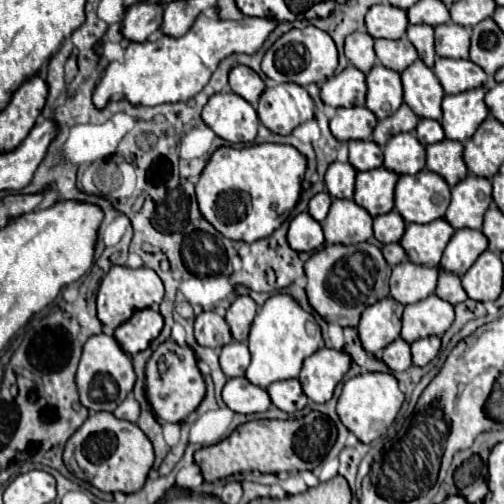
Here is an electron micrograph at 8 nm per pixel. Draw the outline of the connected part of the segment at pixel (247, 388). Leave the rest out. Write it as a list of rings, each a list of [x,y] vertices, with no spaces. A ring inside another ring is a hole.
[[[230,378],[222,390],[222,400],[230,410],[240,414],[266,412],[272,406],[266,390],[254,386],[246,378]]]

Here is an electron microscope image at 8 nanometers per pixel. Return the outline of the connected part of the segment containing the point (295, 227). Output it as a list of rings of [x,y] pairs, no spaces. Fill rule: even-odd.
[[[298,214],[288,228],[288,244],[296,252],[314,252],[324,244],[322,226],[308,214]]]

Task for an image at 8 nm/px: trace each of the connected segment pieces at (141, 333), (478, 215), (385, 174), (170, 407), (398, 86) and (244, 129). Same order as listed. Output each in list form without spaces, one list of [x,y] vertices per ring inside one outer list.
[[[146,308],[146,310],[138,310],[134,312],[134,316],[130,320],[126,320],[124,324],[120,324],[114,330],[114,338],[118,340],[118,344],[122,346],[122,350],[126,354],[136,354],[142,352],[150,346],[150,342],[154,338],[158,338],[160,330],[162,330],[162,316],[160,312]]]
[[[466,176],[452,188],[452,202],[444,214],[444,220],[454,228],[482,228],[484,212],[492,202],[492,186],[486,178]]]
[[[386,168],[358,172],[354,202],[362,206],[372,218],[380,214],[388,214],[394,208],[396,182],[398,182],[398,176]]]
[[[172,340],[160,344],[146,364],[146,394],[158,418],[166,422],[182,422],[188,418],[206,396],[204,378],[196,366],[196,356],[188,346],[178,346]]]
[[[376,64],[366,74],[366,108],[376,114],[378,120],[384,120],[392,116],[400,104],[402,104],[402,82],[400,74],[394,70],[384,68],[382,64]]]
[[[214,94],[204,110],[202,120],[226,142],[246,144],[256,138],[258,114],[238,94]]]

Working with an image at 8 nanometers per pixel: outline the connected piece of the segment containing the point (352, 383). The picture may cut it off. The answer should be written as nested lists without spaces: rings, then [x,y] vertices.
[[[364,372],[354,376],[352,380],[344,382],[342,394],[338,398],[338,418],[342,424],[364,444],[374,442],[376,438],[384,436],[392,422],[396,420],[404,402],[404,394],[398,388],[398,380],[388,372]]]

